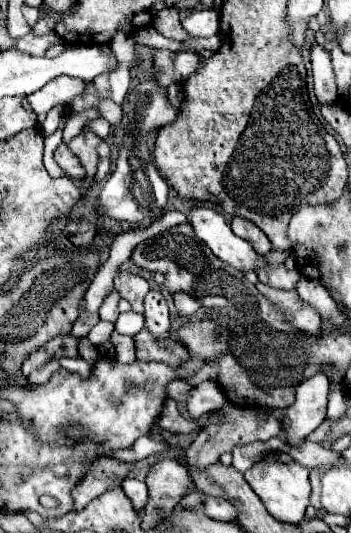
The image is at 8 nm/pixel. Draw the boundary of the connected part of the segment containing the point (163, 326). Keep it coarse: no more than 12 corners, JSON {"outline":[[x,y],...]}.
{"outline":[[163,294],[144,298],[145,328],[155,340],[169,338],[171,320]]}

